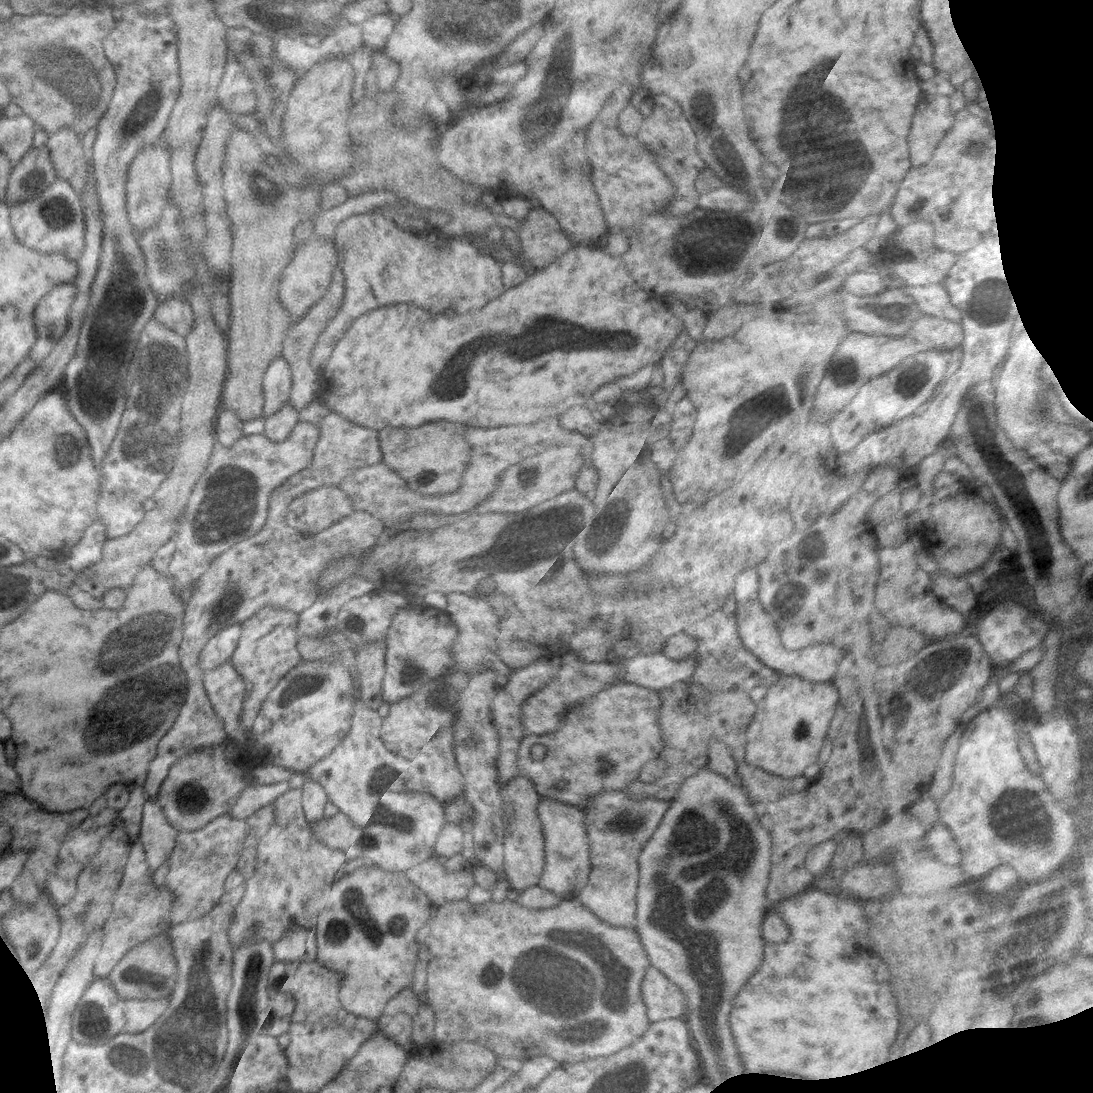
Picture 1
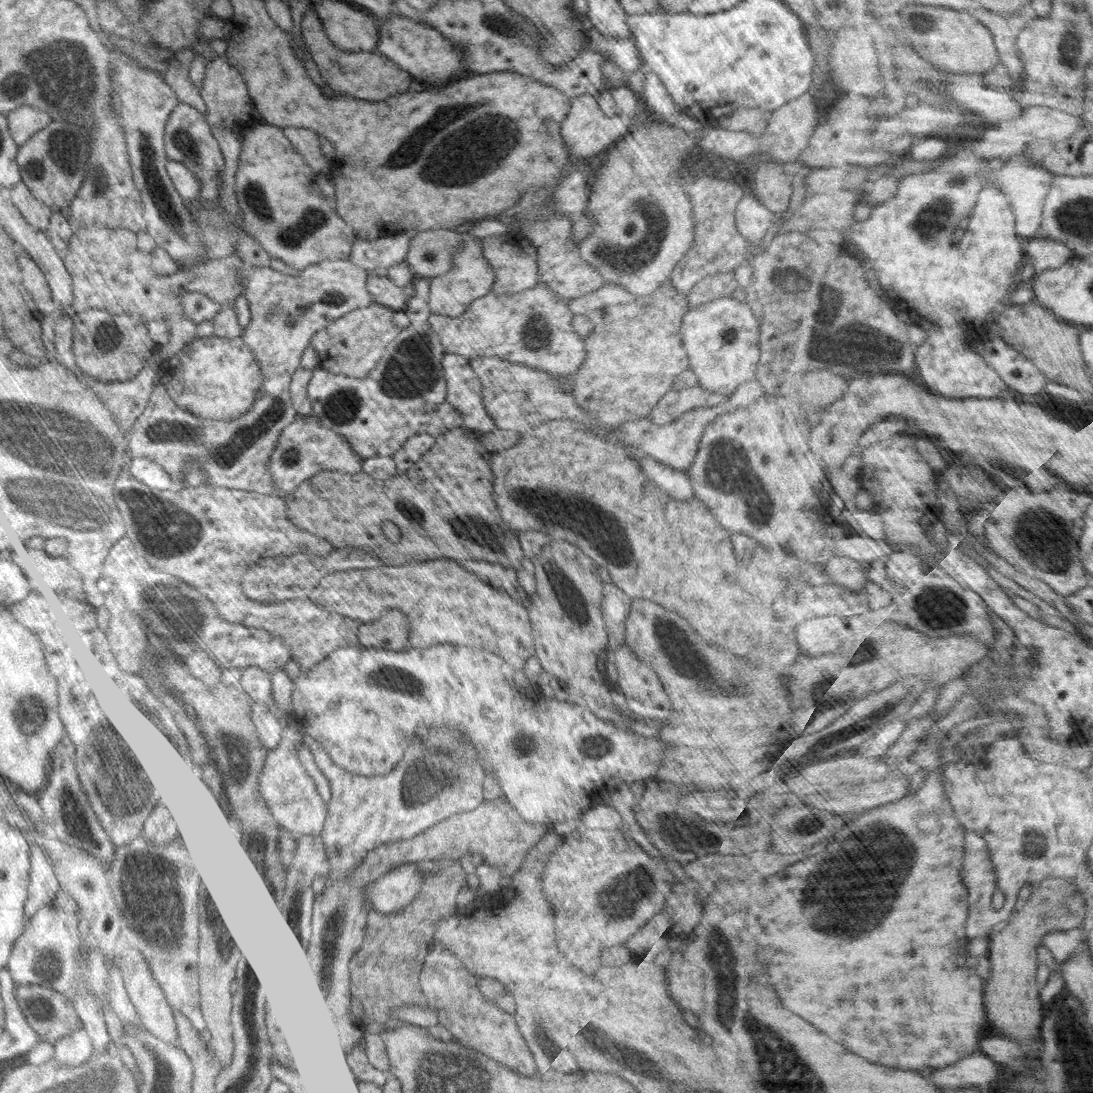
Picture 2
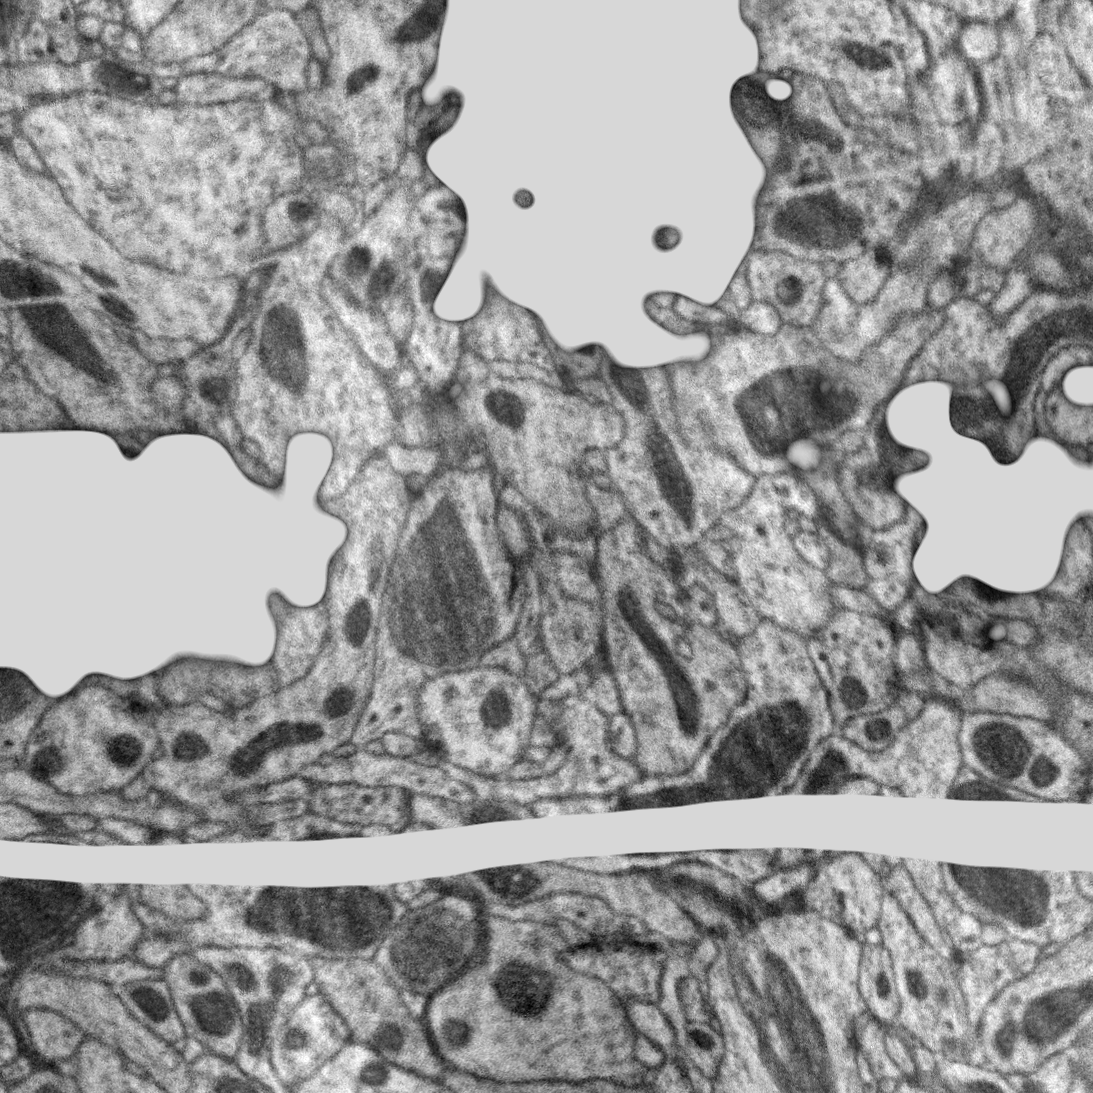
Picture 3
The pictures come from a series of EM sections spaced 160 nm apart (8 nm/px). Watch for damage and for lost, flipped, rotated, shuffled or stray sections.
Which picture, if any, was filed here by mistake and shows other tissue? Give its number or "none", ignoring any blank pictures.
none

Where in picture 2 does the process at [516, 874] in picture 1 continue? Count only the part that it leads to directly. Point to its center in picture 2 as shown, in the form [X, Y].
[468, 282]

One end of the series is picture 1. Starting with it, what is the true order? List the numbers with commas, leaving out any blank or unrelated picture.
1, 2, 3

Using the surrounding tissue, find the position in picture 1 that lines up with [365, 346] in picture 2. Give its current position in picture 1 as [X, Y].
[426, 766]

